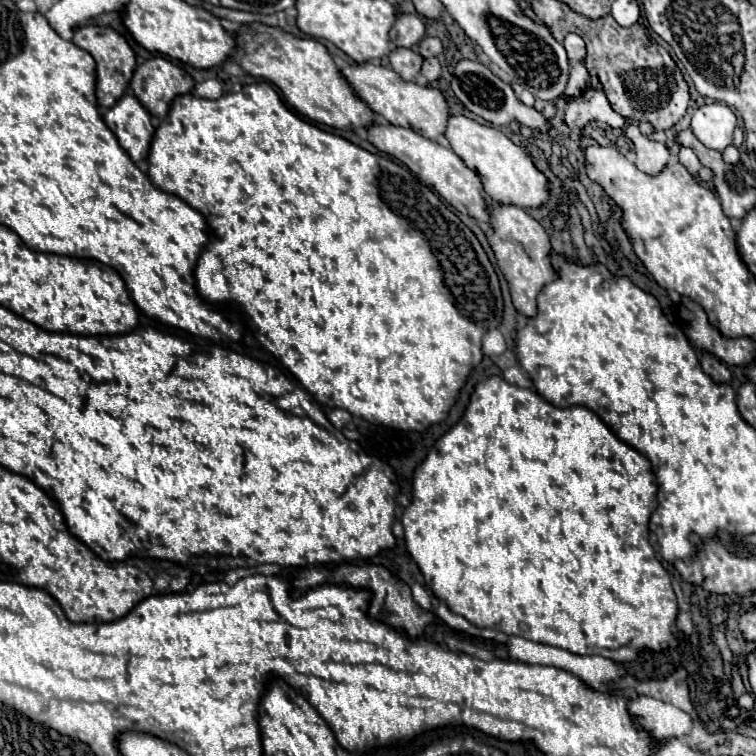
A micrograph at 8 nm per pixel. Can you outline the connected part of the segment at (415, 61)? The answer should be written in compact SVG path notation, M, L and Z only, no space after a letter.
M393 49L391 55L389 55L389 61L391 61L391 67L405 79L405 81L413 81L419 71L421 71L421 65L423 65L423 57L413 51L413 49Z

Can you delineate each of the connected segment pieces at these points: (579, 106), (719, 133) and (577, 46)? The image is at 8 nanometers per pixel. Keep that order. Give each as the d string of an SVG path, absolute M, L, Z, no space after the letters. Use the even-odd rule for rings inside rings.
M587 89L581 99L569 101L565 105L563 119L569 129L583 129L589 121L603 121L615 129L623 129L627 125L627 119L609 107L605 93L595 89Z
M721 103L703 105L691 117L691 131L697 135L697 139L705 147L717 151L723 151L727 145L731 145L735 125L737 125L735 113Z
M569 33L565 37L565 51L567 51L567 57L569 57L569 63L577 63L577 61L583 61L587 51L585 51L585 43L583 39L577 35L577 33Z

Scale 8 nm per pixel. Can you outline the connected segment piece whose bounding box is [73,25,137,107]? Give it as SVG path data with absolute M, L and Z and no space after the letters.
M83 25L75 29L73 43L81 49L85 49L97 63L97 103L101 107L113 107L113 103L127 91L129 79L135 69L135 53L129 47L129 43L115 33L111 27L97 27L97 25Z

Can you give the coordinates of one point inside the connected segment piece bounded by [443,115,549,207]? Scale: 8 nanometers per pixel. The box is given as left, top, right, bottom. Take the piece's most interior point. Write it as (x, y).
(507, 174)

